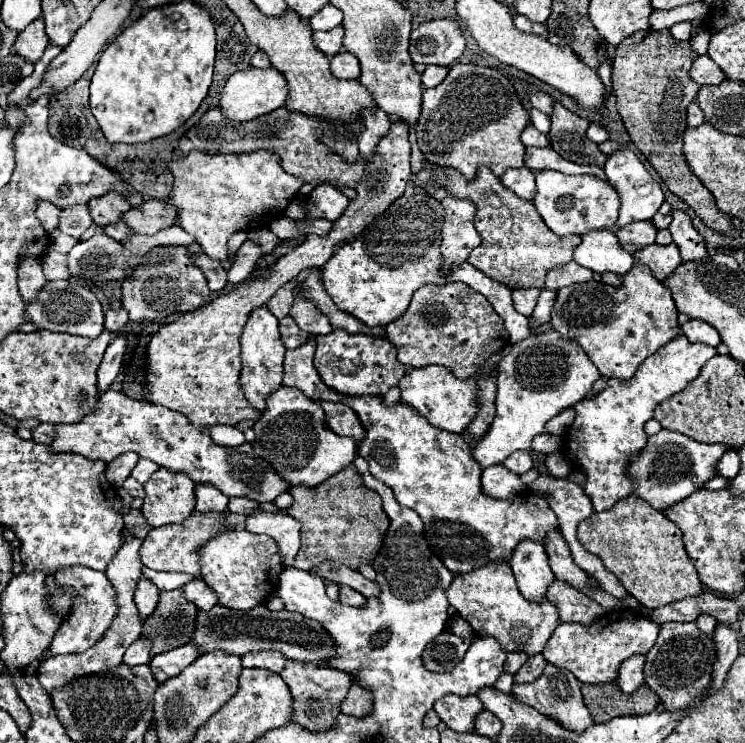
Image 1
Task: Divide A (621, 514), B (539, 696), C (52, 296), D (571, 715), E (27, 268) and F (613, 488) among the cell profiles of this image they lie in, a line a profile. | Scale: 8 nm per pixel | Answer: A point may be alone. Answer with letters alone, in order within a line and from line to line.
A
B D
C
E
F

